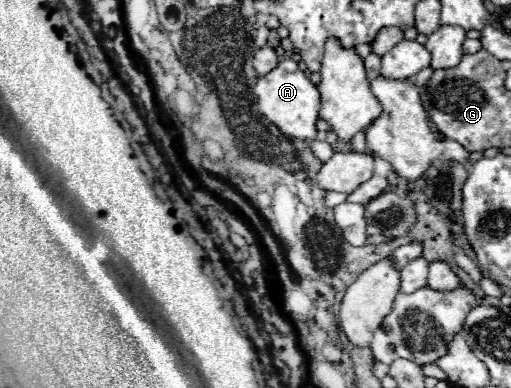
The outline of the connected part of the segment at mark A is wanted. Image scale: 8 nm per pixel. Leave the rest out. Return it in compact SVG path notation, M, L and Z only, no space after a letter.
M292 58L282 60L272 72L258 78L254 92L258 98L258 110L266 116L268 122L276 124L284 136L300 140L316 138L316 122L320 120L318 112L322 108L322 96L318 86L300 70L298 62Z

